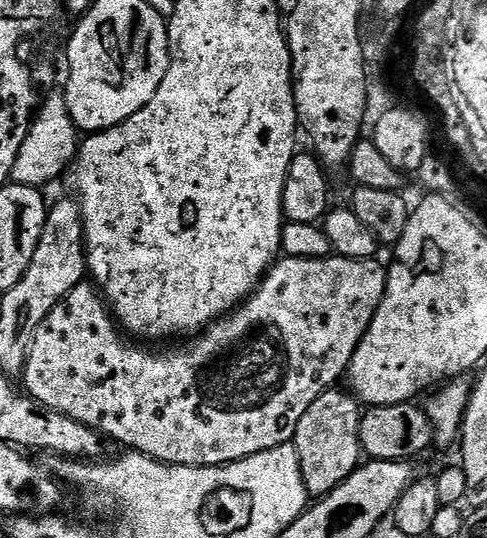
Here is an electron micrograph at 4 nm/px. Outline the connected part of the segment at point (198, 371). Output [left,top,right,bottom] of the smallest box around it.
[21,256,388,466]

